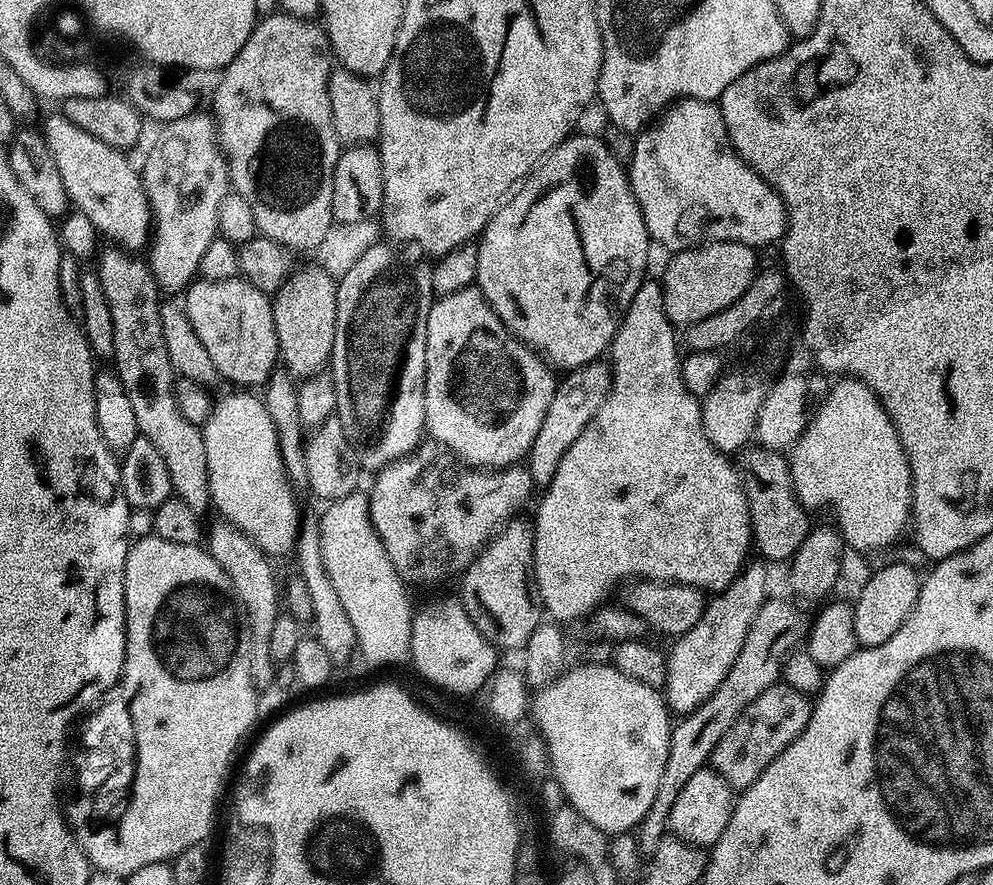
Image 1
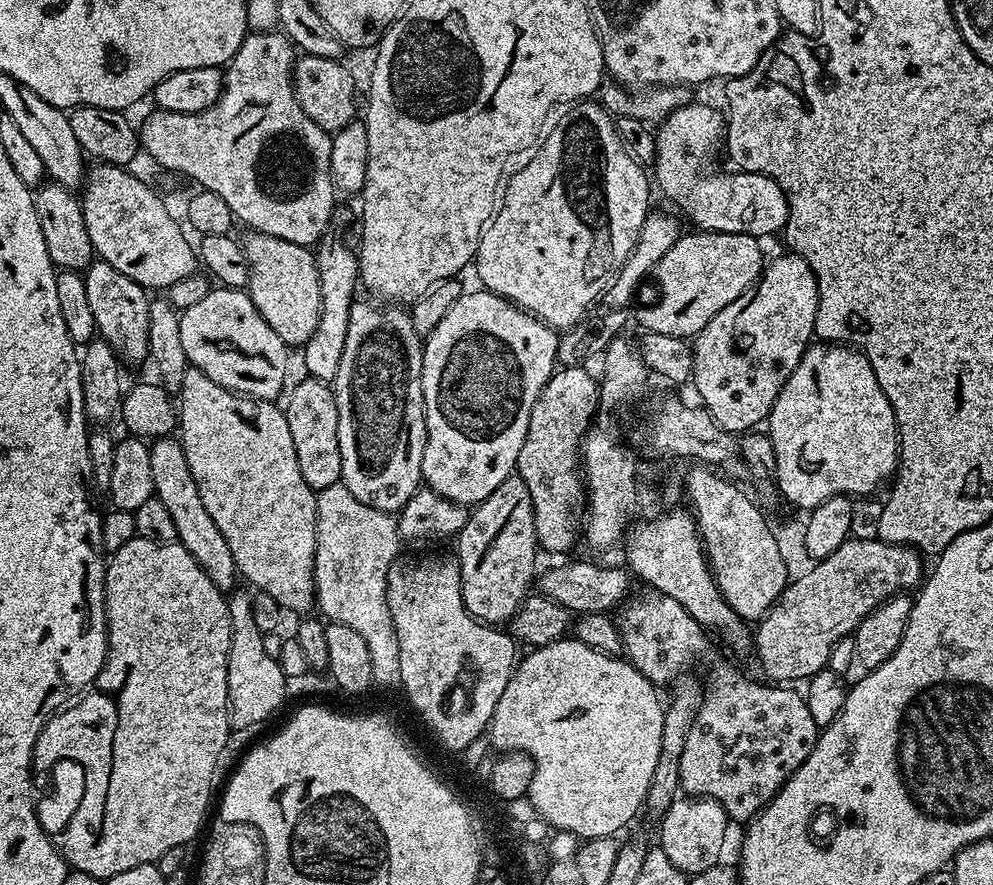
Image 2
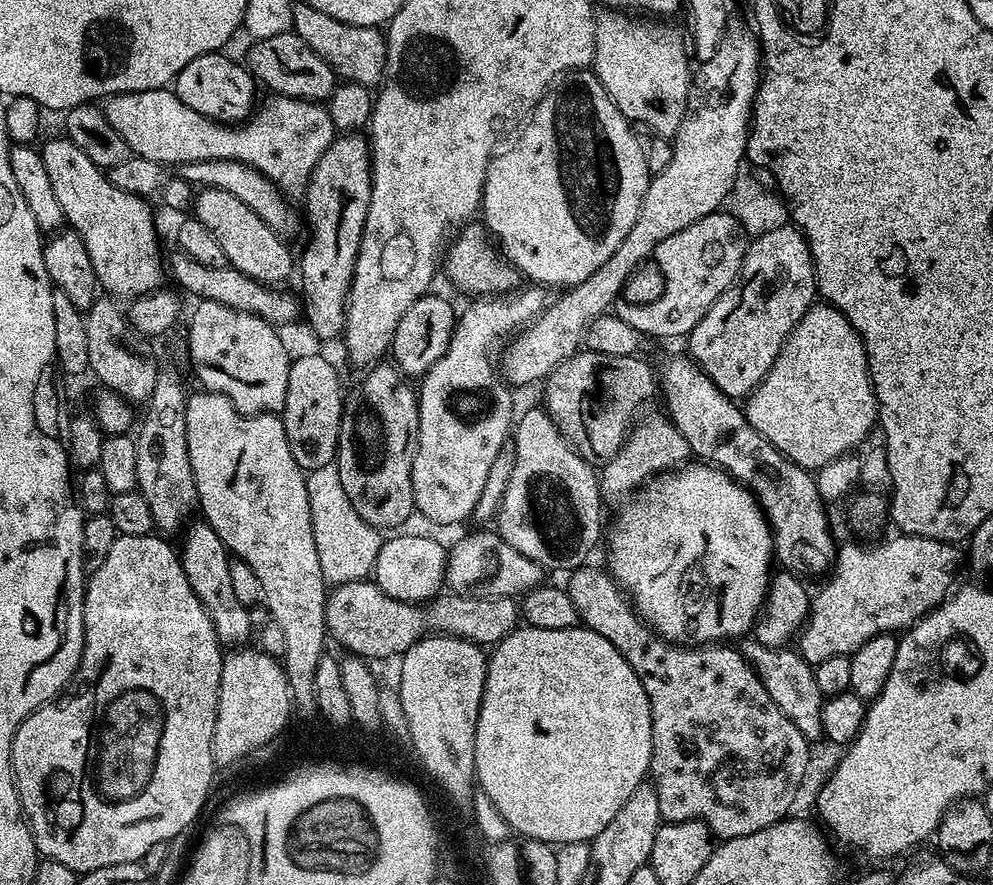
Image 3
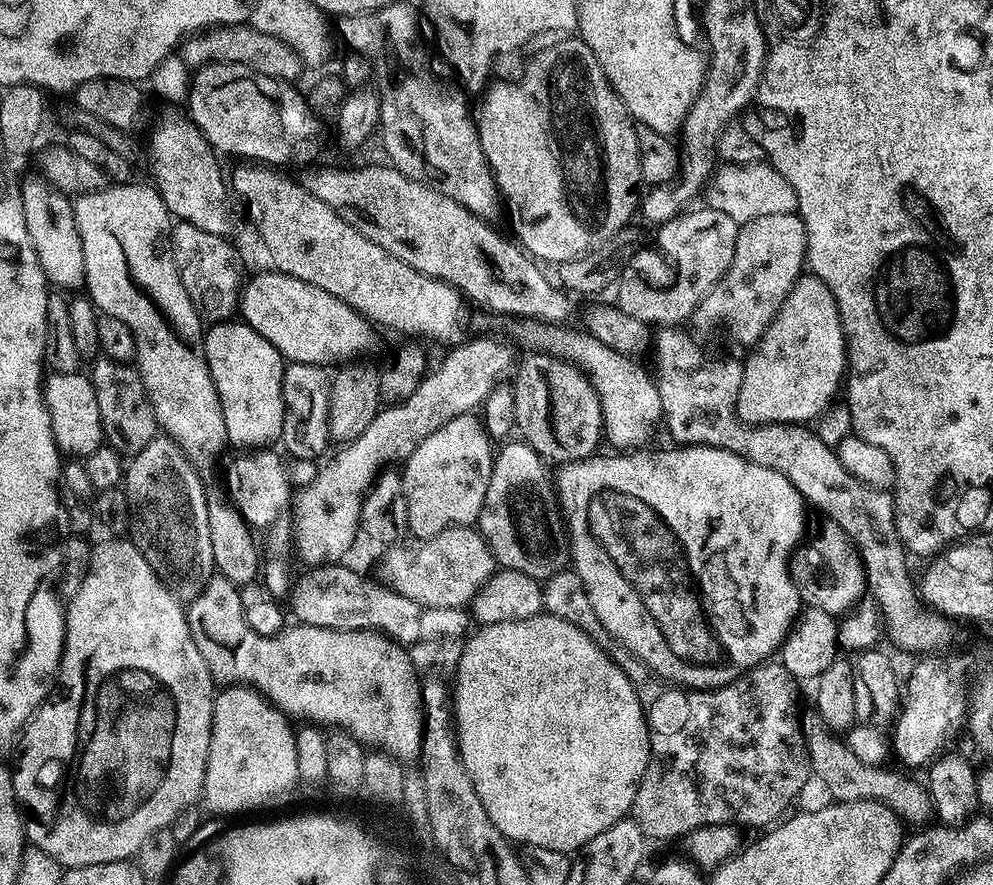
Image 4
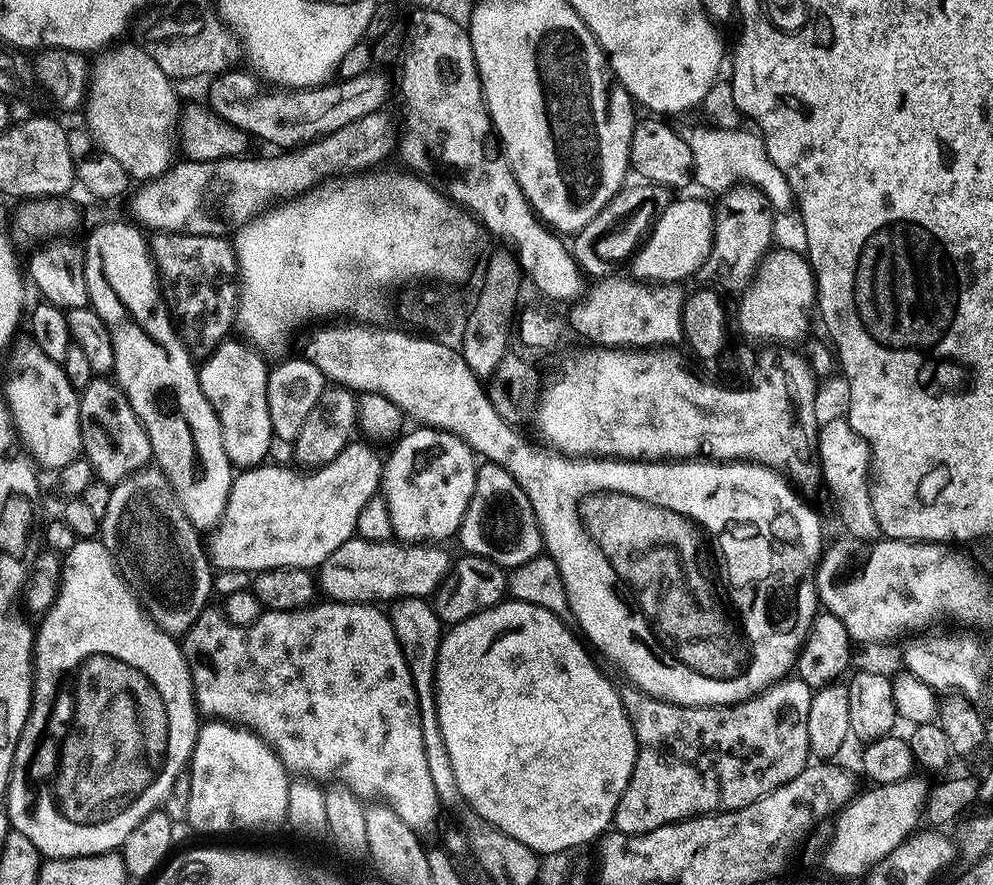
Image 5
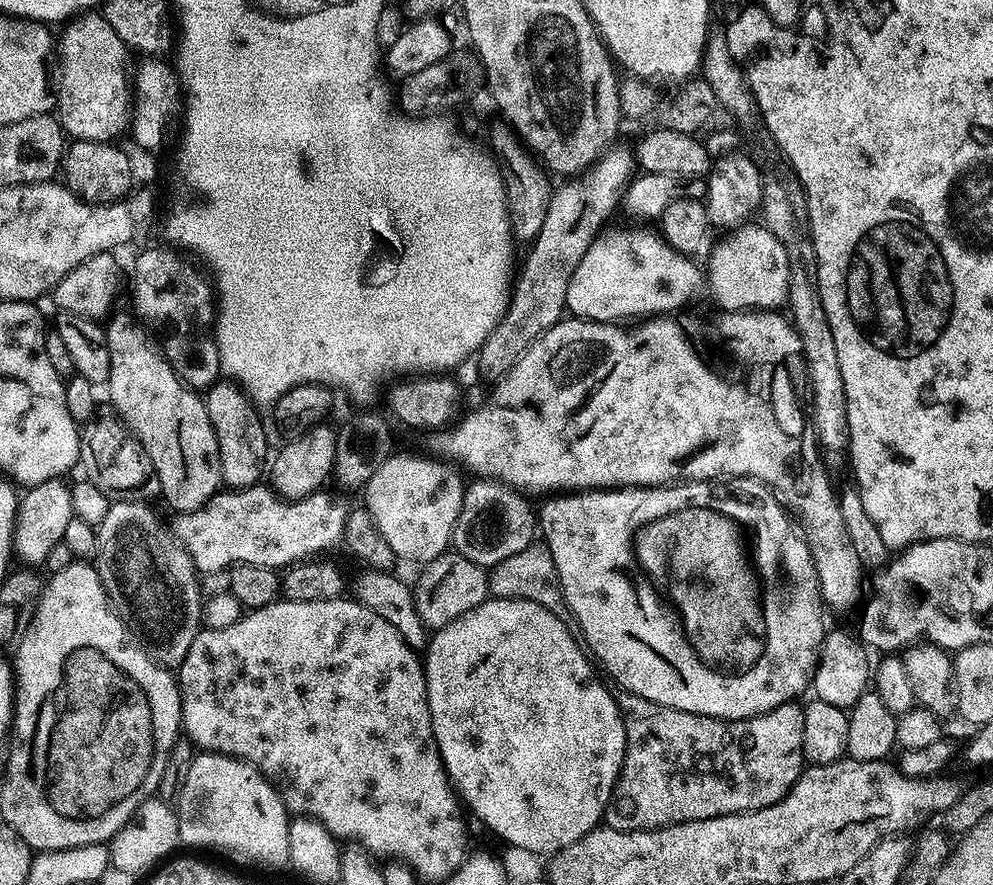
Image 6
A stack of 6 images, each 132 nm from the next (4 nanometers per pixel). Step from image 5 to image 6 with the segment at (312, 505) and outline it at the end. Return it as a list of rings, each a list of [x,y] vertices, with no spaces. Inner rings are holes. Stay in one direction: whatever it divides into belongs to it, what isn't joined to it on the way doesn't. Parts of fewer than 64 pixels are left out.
[[[257,482],[251,488],[217,491],[215,496],[211,496],[204,503],[204,507],[175,517],[174,531],[182,542],[182,546],[186,546],[197,573],[203,574],[223,568],[231,569],[238,564],[284,570],[321,555],[318,553],[341,541],[344,535],[345,519],[350,511],[342,499],[336,496],[331,497],[321,490],[304,496],[302,499],[286,500],[282,496],[277,496],[271,487],[264,485],[263,488],[262,485],[263,483]]]

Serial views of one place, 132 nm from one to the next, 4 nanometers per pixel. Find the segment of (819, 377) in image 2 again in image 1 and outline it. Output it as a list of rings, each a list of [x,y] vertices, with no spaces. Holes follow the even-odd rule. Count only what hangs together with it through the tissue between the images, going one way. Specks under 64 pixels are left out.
[[[840,378],[829,387],[827,395],[820,401],[815,409],[814,415],[806,426],[802,435],[798,438],[795,445],[790,449],[790,463],[793,476],[793,486],[796,489],[796,497],[800,500],[801,506],[807,510],[813,508],[829,508],[836,515],[835,523],[838,531],[844,538],[845,545],[856,552],[880,552],[883,548],[888,548],[891,544],[896,544],[900,540],[903,532],[907,533],[912,519],[912,471],[908,465],[908,459],[904,453],[902,442],[898,438],[898,430],[894,422],[886,414],[882,402],[861,380],[851,378]]]

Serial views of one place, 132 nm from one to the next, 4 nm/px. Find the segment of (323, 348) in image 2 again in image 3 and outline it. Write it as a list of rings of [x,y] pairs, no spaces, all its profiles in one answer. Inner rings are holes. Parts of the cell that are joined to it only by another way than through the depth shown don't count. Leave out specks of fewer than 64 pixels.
[[[340,134],[329,144],[328,149],[324,151],[316,169],[312,174],[306,189],[306,197],[308,196],[308,228],[312,233],[308,236],[308,245],[304,248],[304,253],[298,256],[298,276],[304,279],[304,296],[302,295],[302,312],[306,317],[308,315],[308,324],[312,327],[312,332],[317,341],[336,340],[339,341],[344,334],[344,320],[348,313],[348,292],[352,289],[352,275],[354,274],[354,266],[356,265],[356,256],[360,252],[360,236],[364,233],[364,223],[366,222],[366,214],[368,207],[372,201],[372,157],[370,155],[370,144],[367,139],[364,140],[360,134]]]

